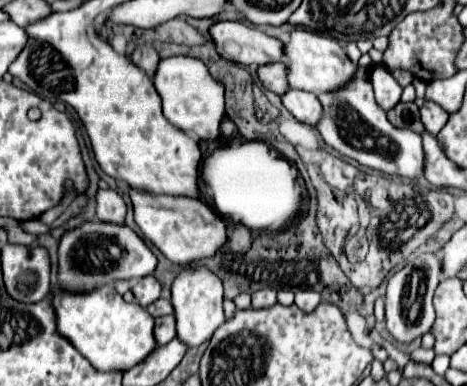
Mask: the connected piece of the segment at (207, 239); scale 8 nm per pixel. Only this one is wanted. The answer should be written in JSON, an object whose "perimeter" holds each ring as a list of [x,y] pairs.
{"perimeter":[[[129,189],[129,197],[135,209],[135,223],[143,235],[173,263],[189,265],[205,257],[213,257],[215,251],[225,241],[225,223],[213,213],[201,199],[193,197],[169,197],[169,195],[151,195],[147,191]]]}

